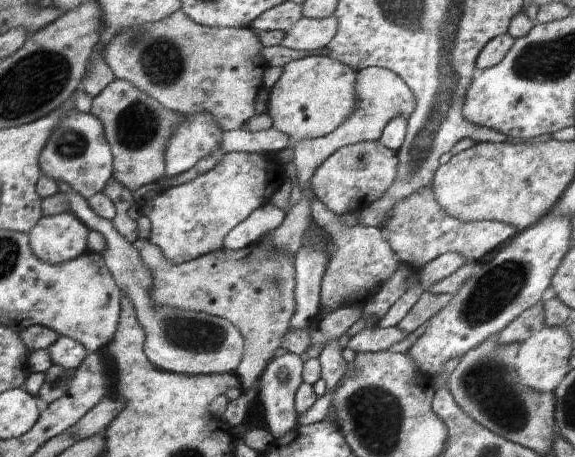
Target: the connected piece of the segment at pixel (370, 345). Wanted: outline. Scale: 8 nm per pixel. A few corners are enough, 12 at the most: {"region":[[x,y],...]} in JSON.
{"region":[[375,326],[357,332],[347,348],[379,352],[406,337],[399,328]]}

